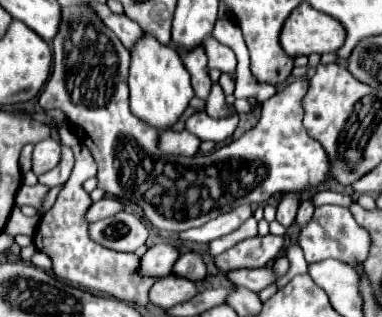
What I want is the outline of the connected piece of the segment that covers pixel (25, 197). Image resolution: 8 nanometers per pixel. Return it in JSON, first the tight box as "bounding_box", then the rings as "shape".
{"bounding_box":[17,185,49,213],"shape":[[[23,185],[17,193],[17,205],[31,205],[37,209],[37,213],[41,213],[41,205],[43,205],[47,191],[49,191],[49,187],[45,187],[45,185],[33,185],[33,187]]]}

